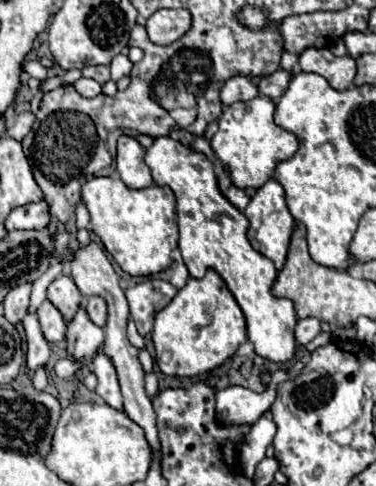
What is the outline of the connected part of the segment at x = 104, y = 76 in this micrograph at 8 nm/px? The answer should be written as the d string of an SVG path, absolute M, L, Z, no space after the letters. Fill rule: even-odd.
M103 65L85 67L85 69L83 69L83 77L91 77L91 79L95 79L99 85L105 85L105 83L111 79L109 69L107 69L107 67L103 67Z

